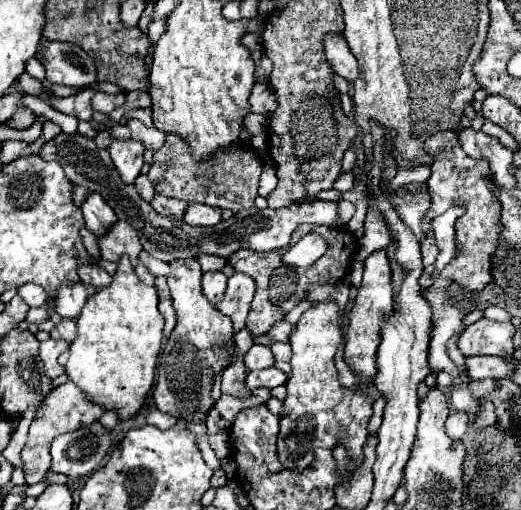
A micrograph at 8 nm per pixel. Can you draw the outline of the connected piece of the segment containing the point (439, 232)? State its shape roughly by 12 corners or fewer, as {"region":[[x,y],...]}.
{"region":[[462,208],[438,216],[434,238],[440,248],[436,272],[456,254],[454,224]]}

